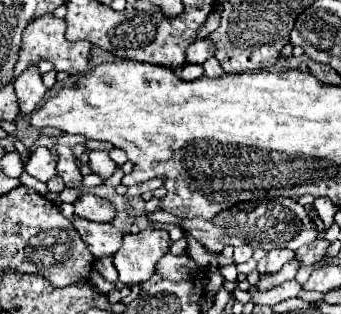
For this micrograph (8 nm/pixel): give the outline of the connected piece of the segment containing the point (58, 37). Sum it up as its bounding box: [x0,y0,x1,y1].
[16,16,92,74]

